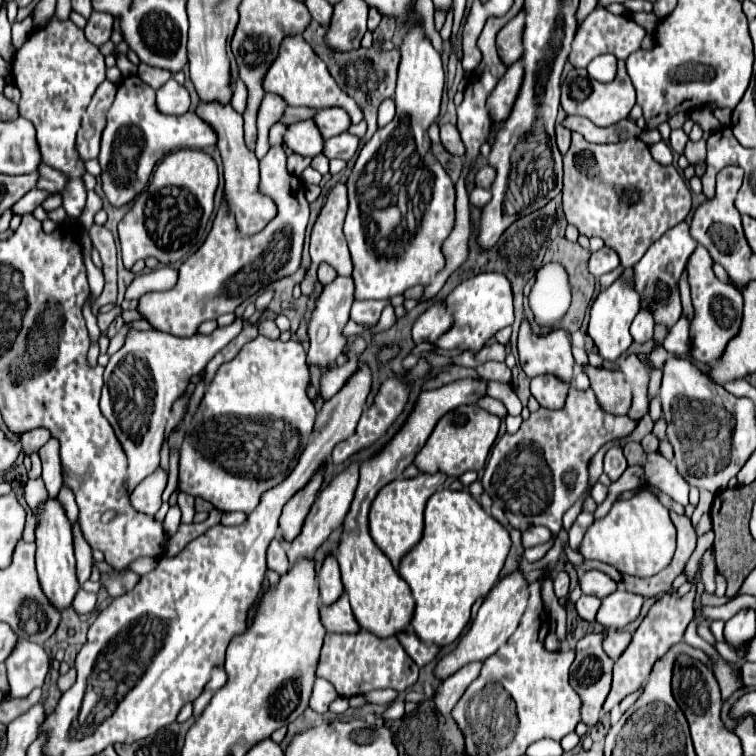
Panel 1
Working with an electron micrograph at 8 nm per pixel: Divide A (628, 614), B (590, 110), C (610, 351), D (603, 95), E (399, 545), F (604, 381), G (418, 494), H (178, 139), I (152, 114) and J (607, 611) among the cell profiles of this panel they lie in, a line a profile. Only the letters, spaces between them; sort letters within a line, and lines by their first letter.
A J
B D
C
E G
F
H I

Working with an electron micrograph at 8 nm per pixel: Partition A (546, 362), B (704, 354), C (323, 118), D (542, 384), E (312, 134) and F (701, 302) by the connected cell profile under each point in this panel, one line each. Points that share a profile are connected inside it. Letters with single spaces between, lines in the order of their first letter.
A
B F
C
D
E

